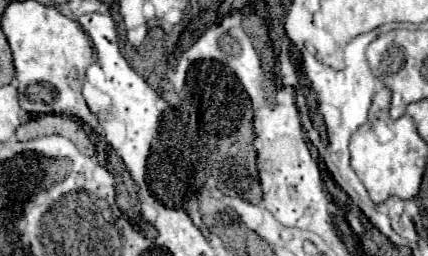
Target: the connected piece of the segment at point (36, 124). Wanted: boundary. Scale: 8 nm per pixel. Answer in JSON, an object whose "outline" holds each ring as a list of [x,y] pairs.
{"outline":[[[45,114],[45,116],[37,116],[37,118],[29,120],[27,124],[21,126],[19,140],[31,140],[31,138],[39,138],[39,136],[45,136],[45,134],[65,136],[83,154],[87,154],[87,156],[95,154],[95,146],[89,140],[89,136],[85,134],[79,120],[75,120],[71,116],[61,116],[61,114]]]}

